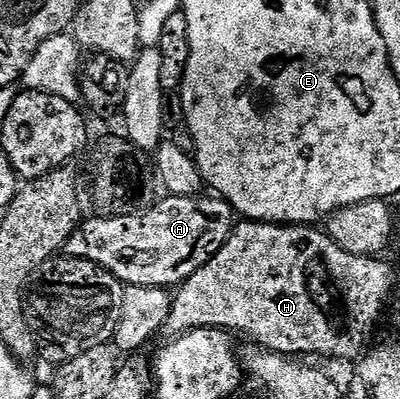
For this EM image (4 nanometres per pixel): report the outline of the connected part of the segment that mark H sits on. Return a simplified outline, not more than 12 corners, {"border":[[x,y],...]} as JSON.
{"border":[[233,226],[171,300],[180,329],[336,351],[296,235]]}

